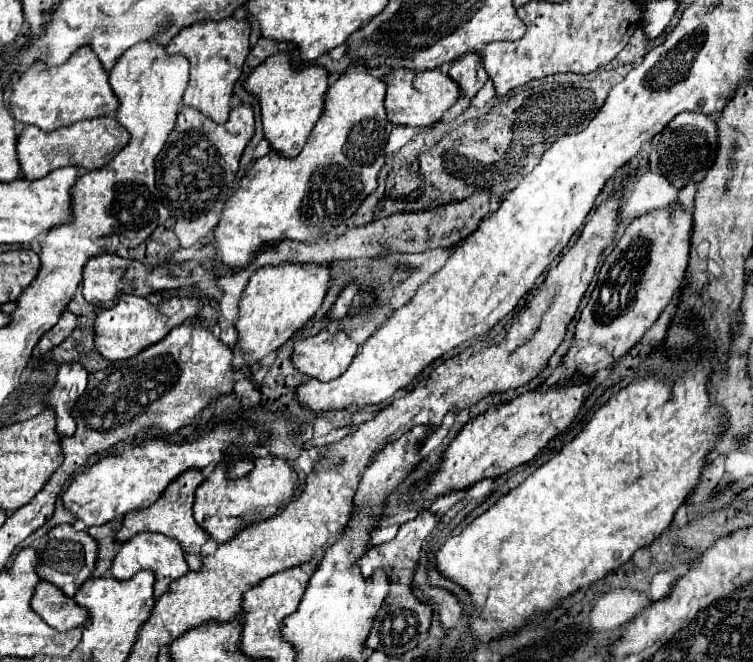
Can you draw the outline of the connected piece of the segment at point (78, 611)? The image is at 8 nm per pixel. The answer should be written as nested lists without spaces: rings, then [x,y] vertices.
[[[45,580],[37,586],[33,596],[33,610],[59,632],[67,632],[69,628],[89,620],[89,612],[83,606],[79,606],[73,598],[65,596],[57,586]]]

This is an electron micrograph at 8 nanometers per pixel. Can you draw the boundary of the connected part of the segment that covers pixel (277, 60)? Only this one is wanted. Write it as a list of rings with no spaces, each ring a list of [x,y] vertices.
[[[277,52],[259,64],[249,78],[245,88],[259,96],[263,134],[271,148],[293,158],[297,156],[315,124],[321,120],[325,110],[325,94],[329,90],[329,72],[323,66],[295,66],[287,52]]]

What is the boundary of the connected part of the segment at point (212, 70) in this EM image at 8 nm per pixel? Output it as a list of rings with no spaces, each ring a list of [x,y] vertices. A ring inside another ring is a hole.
[[[225,18],[225,20],[205,20],[197,22],[191,28],[183,28],[167,46],[169,54],[183,54],[191,64],[189,86],[183,96],[185,106],[195,106],[201,112],[209,114],[217,124],[223,124],[231,112],[231,96],[237,80],[241,78],[241,68],[251,50],[249,46],[251,24],[249,20]]]

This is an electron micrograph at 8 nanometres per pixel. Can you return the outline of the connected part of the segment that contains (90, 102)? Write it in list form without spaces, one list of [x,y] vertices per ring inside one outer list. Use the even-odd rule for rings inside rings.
[[[81,46],[71,58],[61,66],[47,68],[45,62],[35,62],[25,70],[13,84],[11,94],[11,114],[21,124],[35,124],[41,130],[57,130],[61,126],[71,126],[79,120],[115,116],[119,100],[109,86],[105,66],[97,60],[93,48]]]

